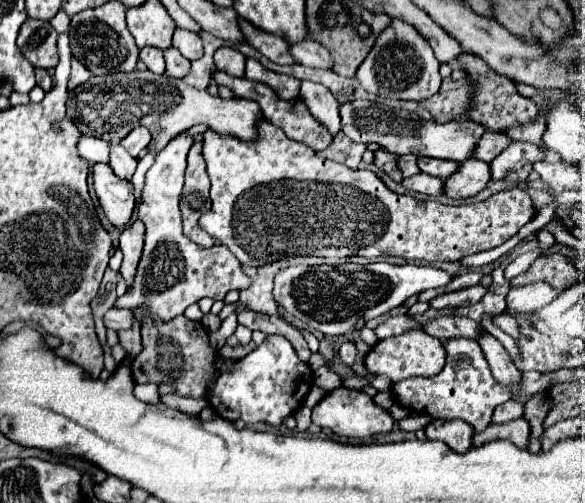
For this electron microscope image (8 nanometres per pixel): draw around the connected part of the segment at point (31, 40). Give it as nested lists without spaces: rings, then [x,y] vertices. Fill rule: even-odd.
[[[27,18],[21,26],[17,46],[23,56],[37,68],[55,68],[57,66],[57,32],[49,22]]]

